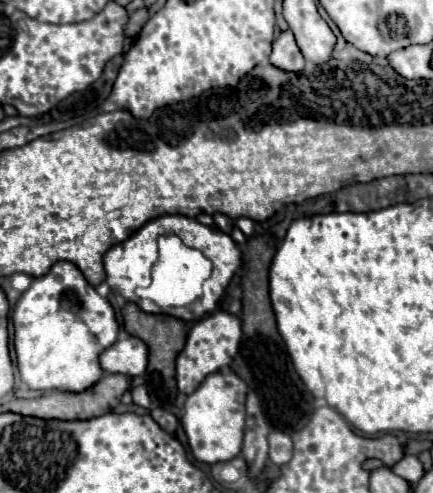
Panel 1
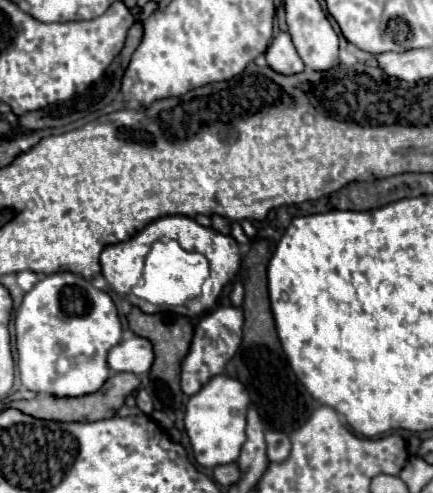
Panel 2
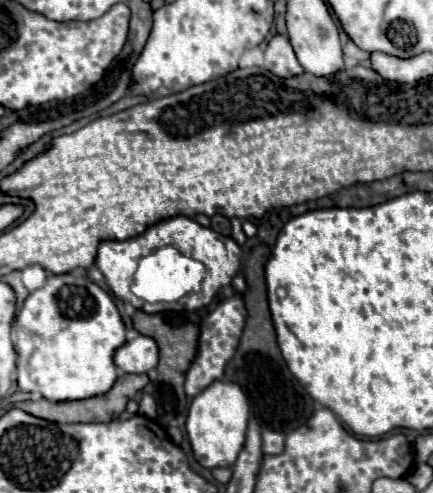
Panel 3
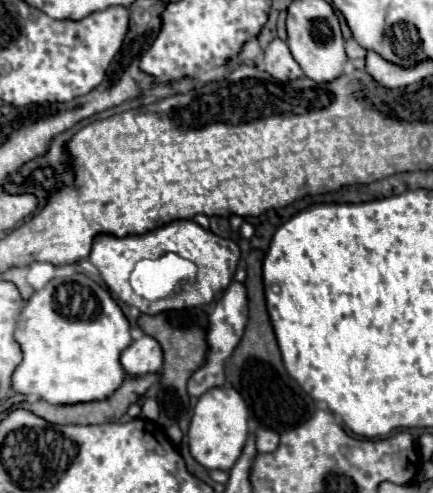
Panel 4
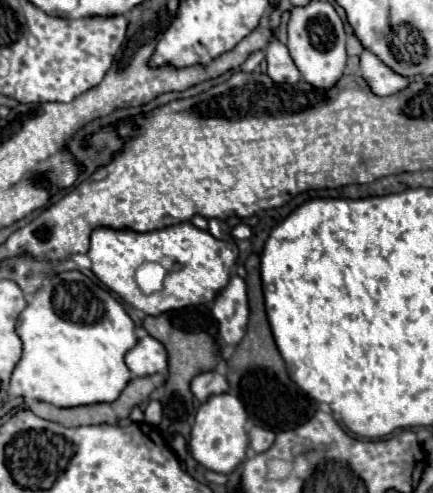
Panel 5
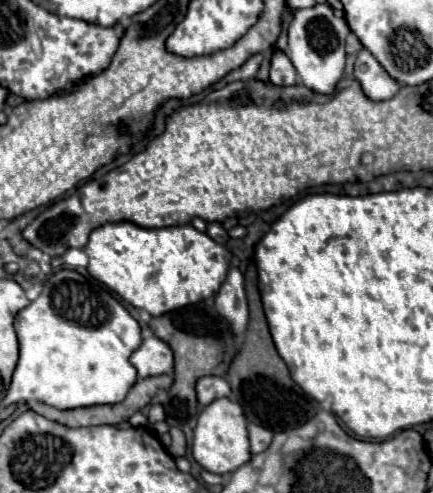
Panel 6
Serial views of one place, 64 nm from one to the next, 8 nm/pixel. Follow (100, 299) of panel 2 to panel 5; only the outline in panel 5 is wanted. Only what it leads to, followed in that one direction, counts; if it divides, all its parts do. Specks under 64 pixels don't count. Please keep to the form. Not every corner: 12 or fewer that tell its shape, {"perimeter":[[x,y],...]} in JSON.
{"perimeter":[[82,272],[20,312],[10,396],[114,402],[136,344]]}

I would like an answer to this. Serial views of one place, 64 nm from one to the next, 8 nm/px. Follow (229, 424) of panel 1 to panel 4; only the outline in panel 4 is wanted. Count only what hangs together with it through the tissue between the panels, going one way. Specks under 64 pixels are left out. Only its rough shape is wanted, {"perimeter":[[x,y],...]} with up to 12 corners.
{"perimeter":[[232,386],[194,406],[188,444],[208,470],[230,470],[248,438]]}

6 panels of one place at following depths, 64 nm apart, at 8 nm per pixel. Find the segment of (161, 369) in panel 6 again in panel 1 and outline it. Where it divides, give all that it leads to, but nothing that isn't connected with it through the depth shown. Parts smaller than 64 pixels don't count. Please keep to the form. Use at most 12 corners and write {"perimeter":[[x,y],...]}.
{"perimeter":[[140,338],[114,342],[100,354],[108,374],[140,376],[148,348]]}

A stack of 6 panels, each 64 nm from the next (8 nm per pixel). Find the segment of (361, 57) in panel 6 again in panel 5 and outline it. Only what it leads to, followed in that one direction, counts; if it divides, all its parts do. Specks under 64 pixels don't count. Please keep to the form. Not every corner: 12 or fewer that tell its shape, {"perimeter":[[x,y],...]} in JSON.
{"perimeter":[[370,50],[360,56],[362,76],[378,96],[404,90],[414,78],[392,72]]}

